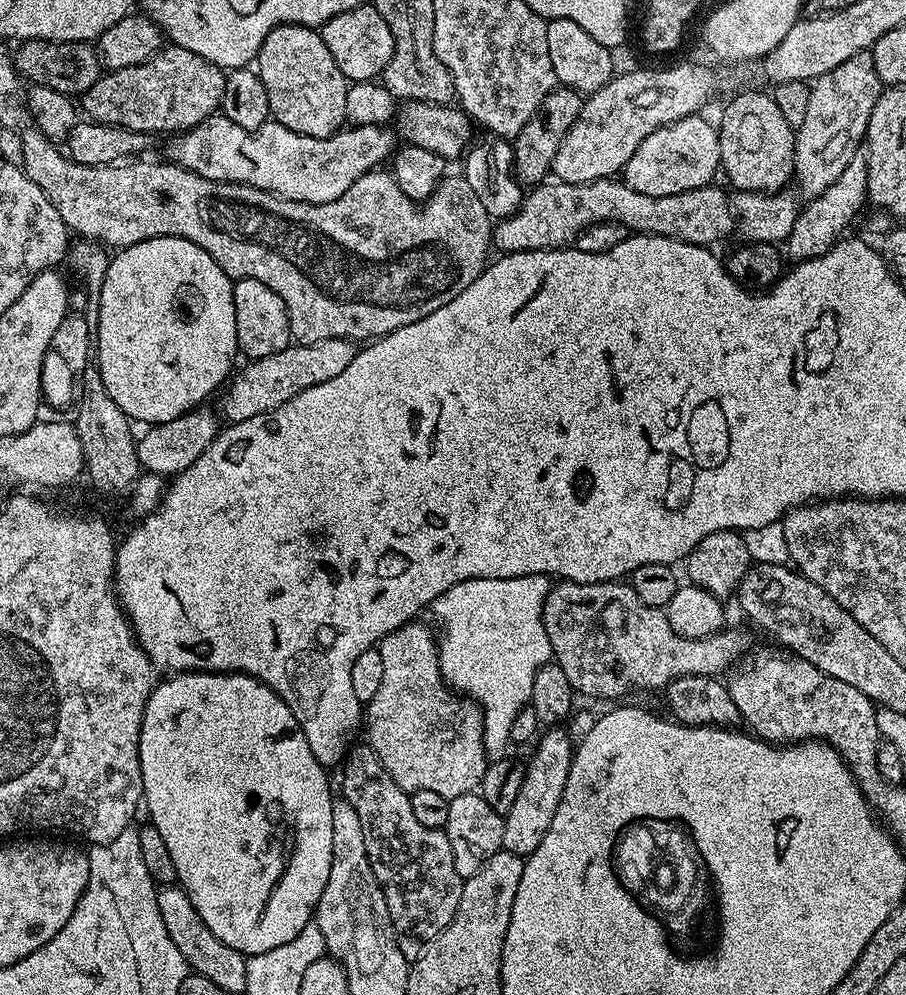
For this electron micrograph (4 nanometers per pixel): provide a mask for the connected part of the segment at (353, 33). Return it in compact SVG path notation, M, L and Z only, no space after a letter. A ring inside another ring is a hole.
M368 2L361 8L346 10L330 18L319 29L319 34L326 42L326 50L330 50L330 58L338 62L338 70L342 70L349 82L375 81L394 54L394 34L390 34L386 18L382 18L376 7Z

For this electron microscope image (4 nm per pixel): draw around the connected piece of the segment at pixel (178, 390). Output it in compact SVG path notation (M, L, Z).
M177 236L150 238L146 242L138 242L129 248L119 249L115 255L108 261L105 280L102 282L100 309L94 321L94 346L96 342L94 363L102 374L102 382L106 382L106 390L110 394L110 398L114 398L114 402L118 402L118 406L129 418L133 421L141 420L144 426L165 424L182 414L191 412L194 408L201 407L207 401L204 399L220 383L223 385L233 371L232 359L238 356L236 323L234 322L234 294L232 293L234 281L232 277L224 273L222 266L218 266L218 262L214 262L214 258L210 258L210 254L206 254L206 250L202 250L202 246Z

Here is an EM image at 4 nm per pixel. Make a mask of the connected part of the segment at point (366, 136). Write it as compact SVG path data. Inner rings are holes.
M217 114L203 120L197 128L190 128L183 134L171 137L168 144L167 159L173 164L179 164L188 172L198 174L207 180L222 182L223 184L248 184L263 192L280 196L284 200L306 202L307 204L321 204L334 202L334 198L342 198L350 188L367 172L379 169L380 164L389 159L394 152L392 144L393 133L387 127L374 124L362 124L349 130L341 130L326 138L310 138L290 130L286 126L269 122L263 124L256 132L242 130L242 126L234 126L224 115Z

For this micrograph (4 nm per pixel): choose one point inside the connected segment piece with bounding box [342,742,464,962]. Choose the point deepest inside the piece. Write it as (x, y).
(422, 887)

